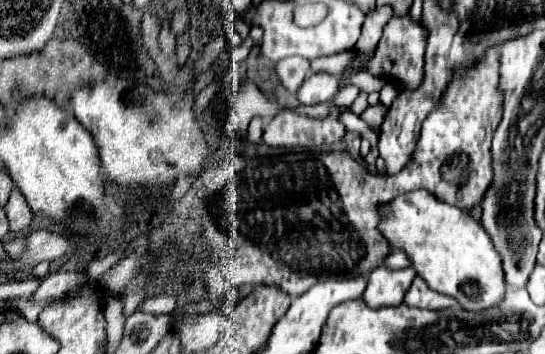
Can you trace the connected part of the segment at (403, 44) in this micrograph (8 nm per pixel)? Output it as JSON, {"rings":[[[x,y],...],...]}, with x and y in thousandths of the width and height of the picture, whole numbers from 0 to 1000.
{"rings":[[[750,45],[717,56],[703,102],[695,113],[695,136],[688,141],[688,169],[681,169],[681,192],[673,203],[688,215],[714,215],[725,226],[739,226],[747,249],[765,249],[776,226],[776,158],[780,158],[780,124],[783,124],[783,79],[772,56],[758,62]]]}

